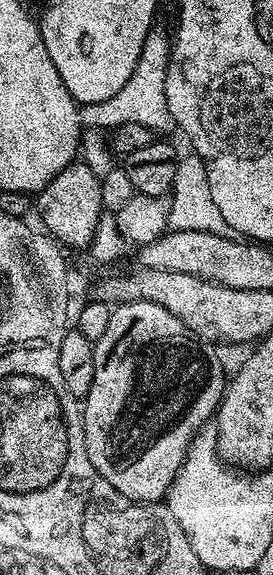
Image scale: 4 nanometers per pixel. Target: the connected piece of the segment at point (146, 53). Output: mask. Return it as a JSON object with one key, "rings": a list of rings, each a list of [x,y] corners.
{"rings":[[[153,27],[148,32],[146,43],[142,47],[142,55],[138,59],[138,67],[134,67],[134,75],[126,79],[126,85],[110,99],[102,99],[102,103],[86,105],[80,111],[80,124],[89,130],[111,131],[126,123],[140,123],[153,131],[164,129],[173,124],[172,116],[166,103],[166,71],[168,58],[172,55],[170,37]]]}

